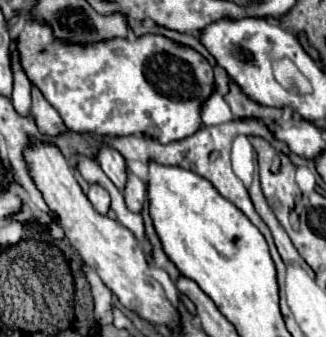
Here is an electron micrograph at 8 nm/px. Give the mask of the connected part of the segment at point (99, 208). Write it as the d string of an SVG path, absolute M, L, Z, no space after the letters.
M91 185L89 187L89 193L87 193L87 199L91 201L93 209L101 215L107 215L109 213L109 207L111 207L111 199L109 199L109 193L103 189L103 187L97 187L97 185Z

